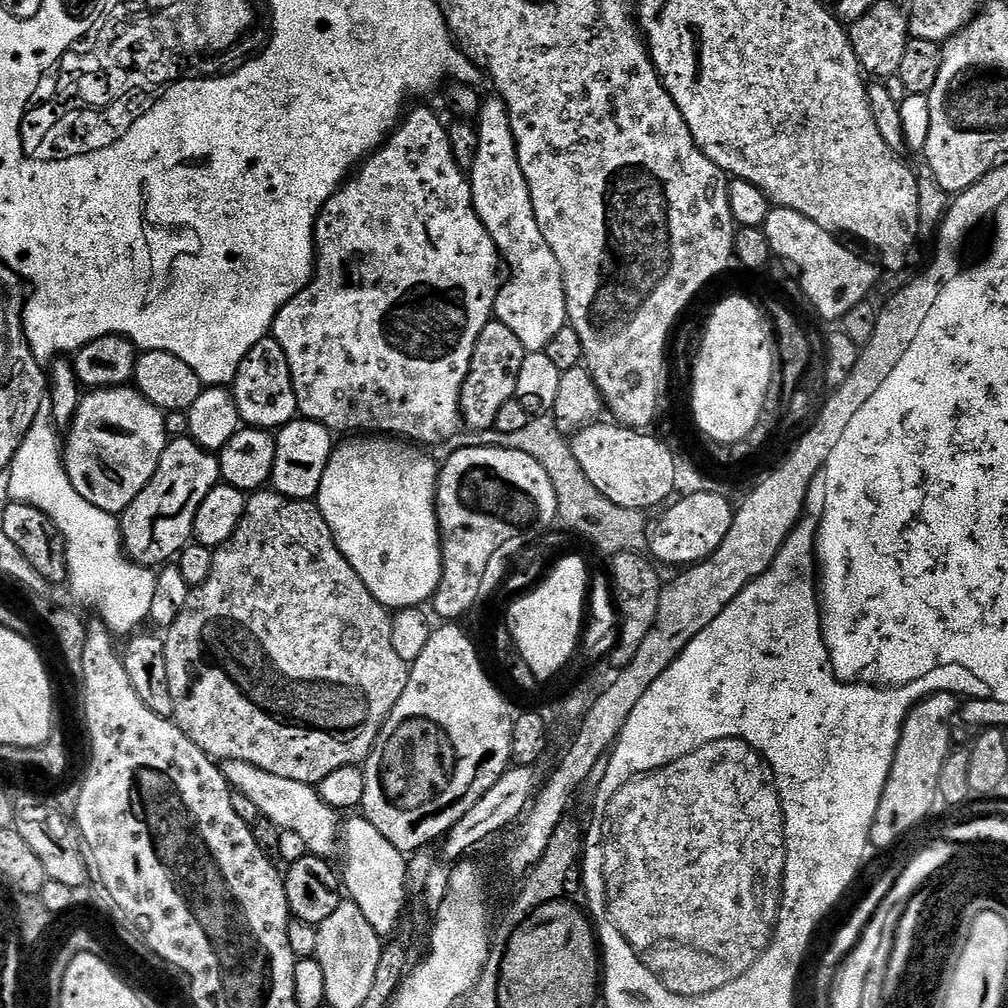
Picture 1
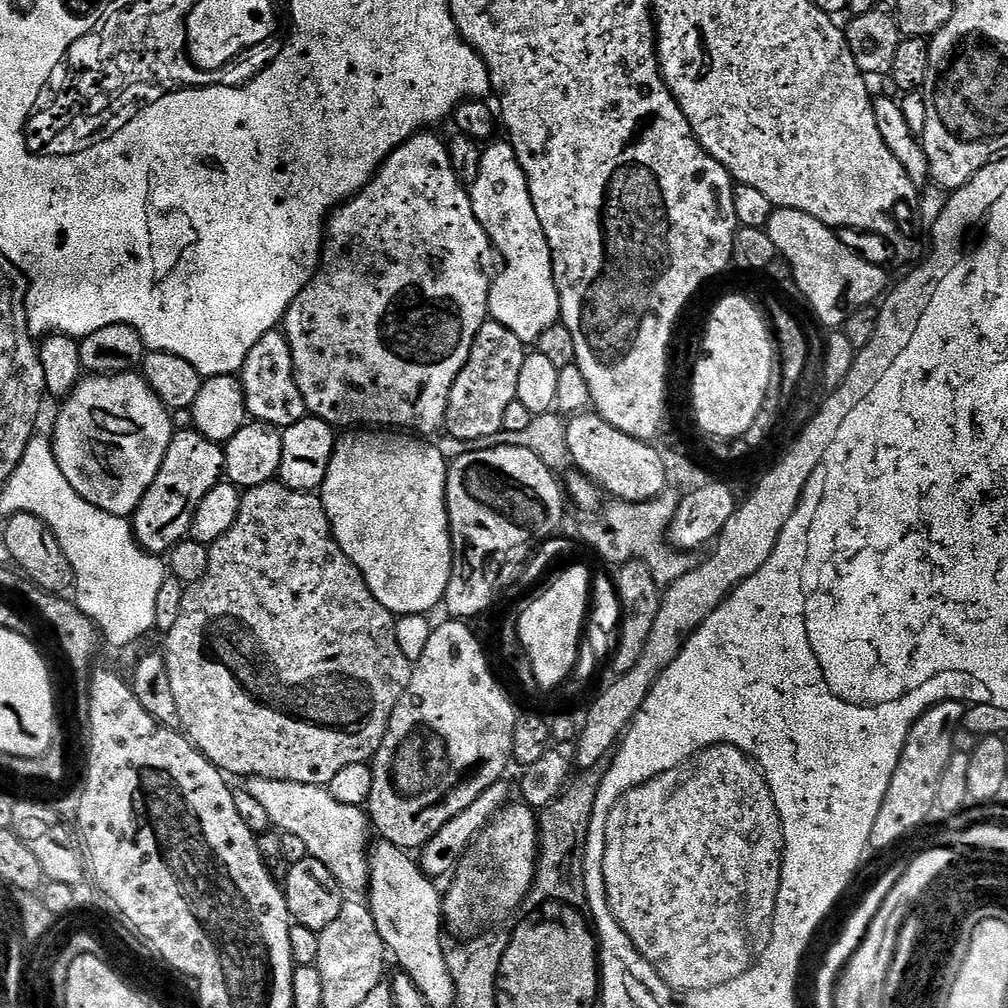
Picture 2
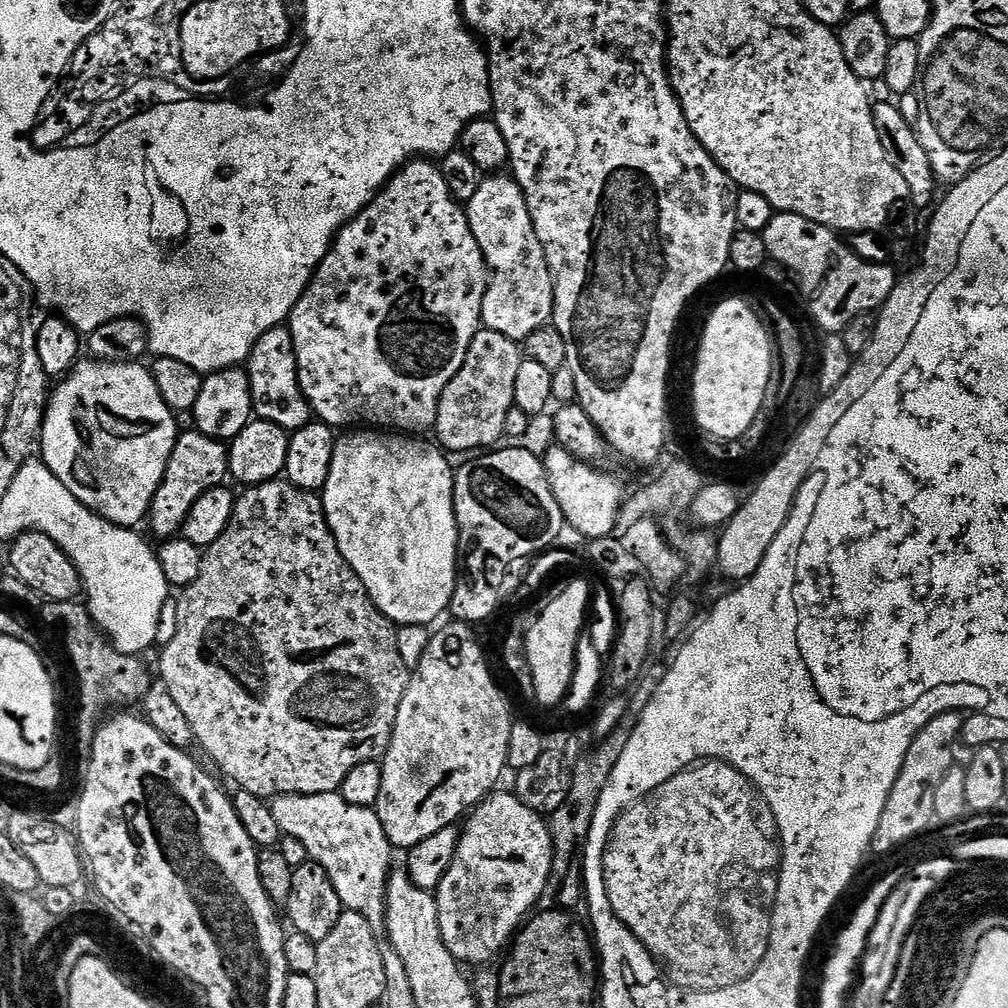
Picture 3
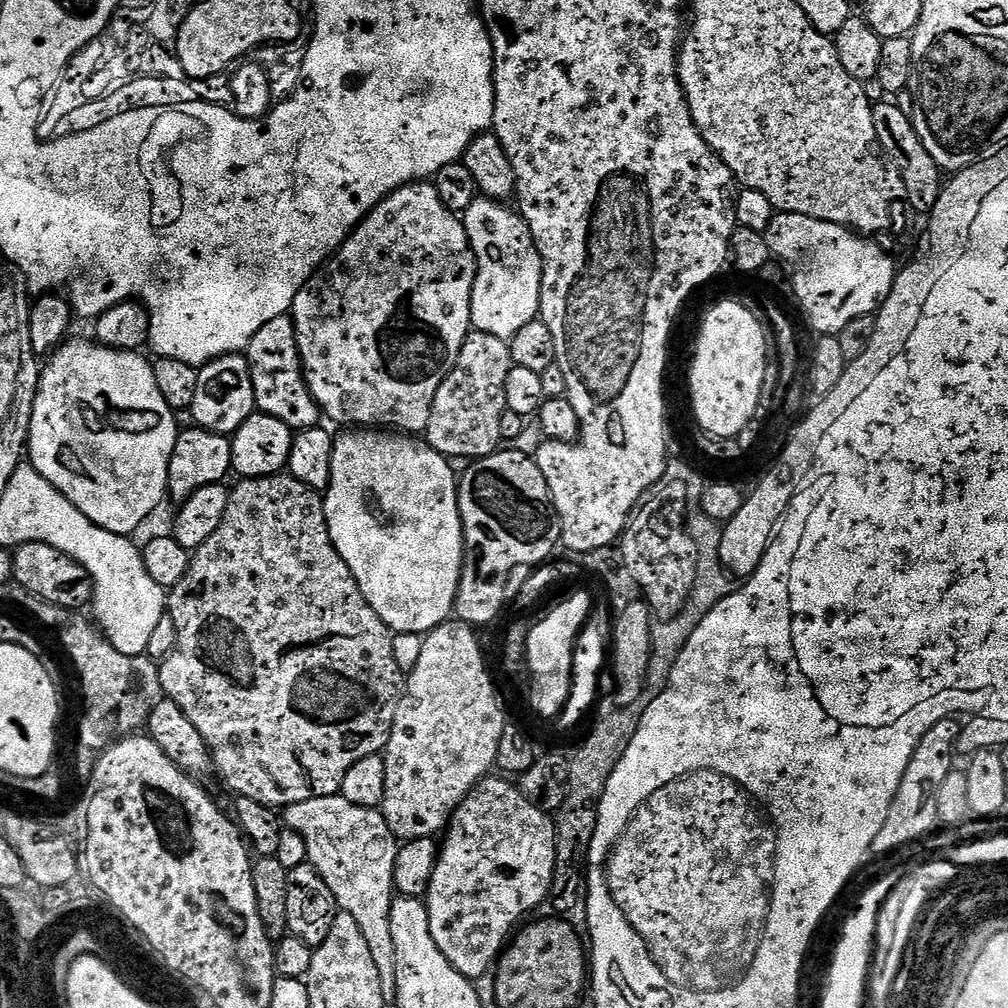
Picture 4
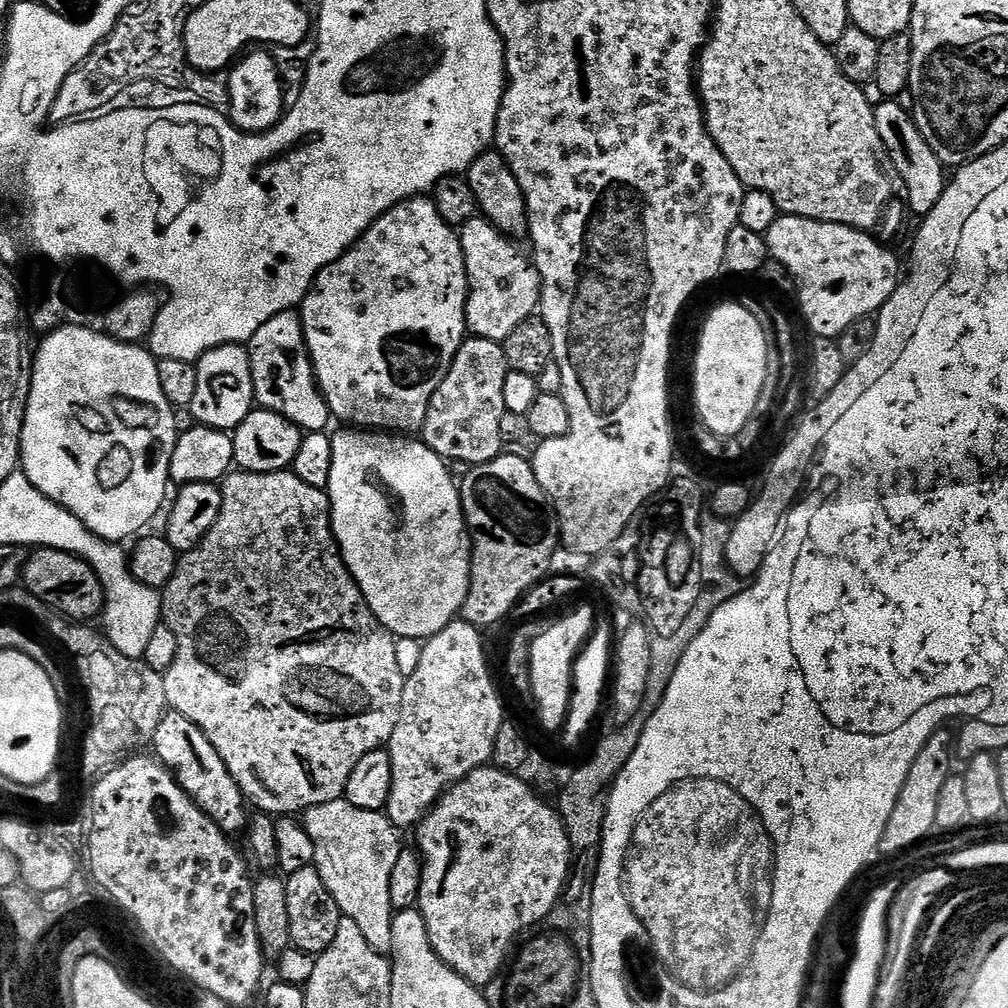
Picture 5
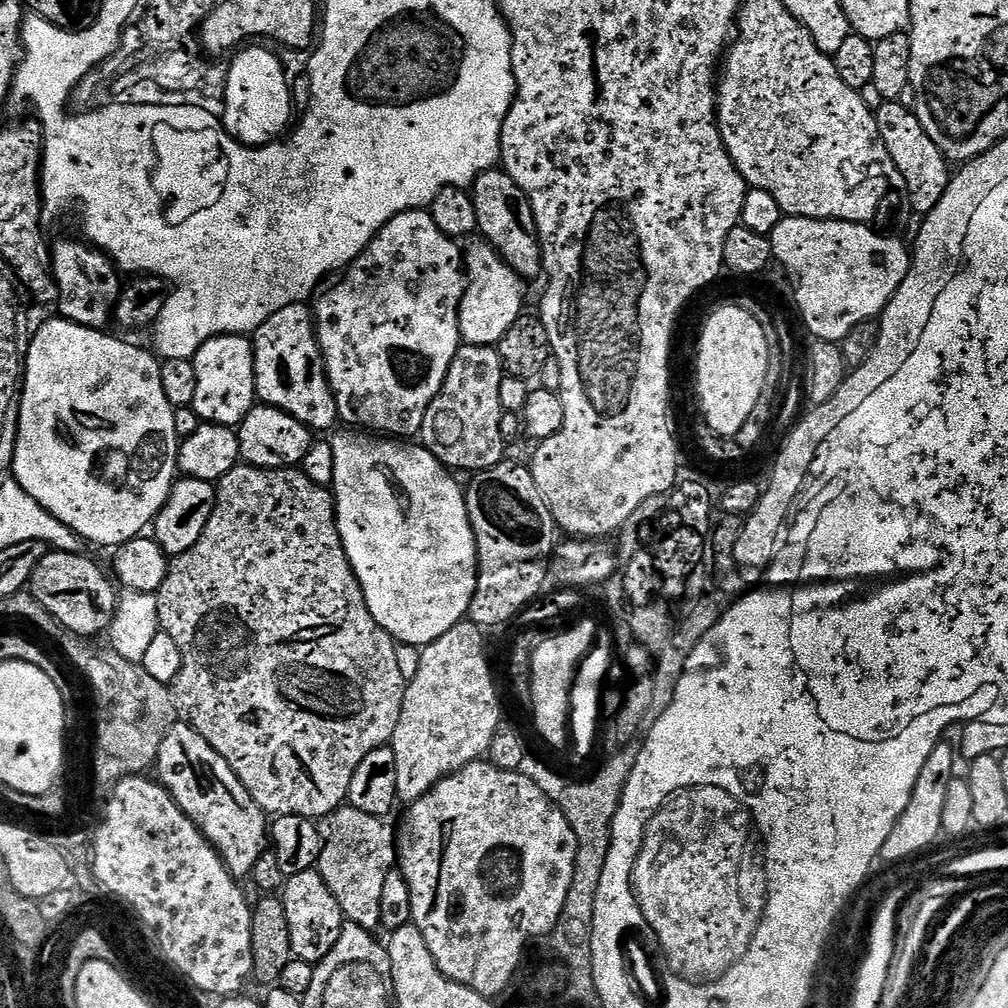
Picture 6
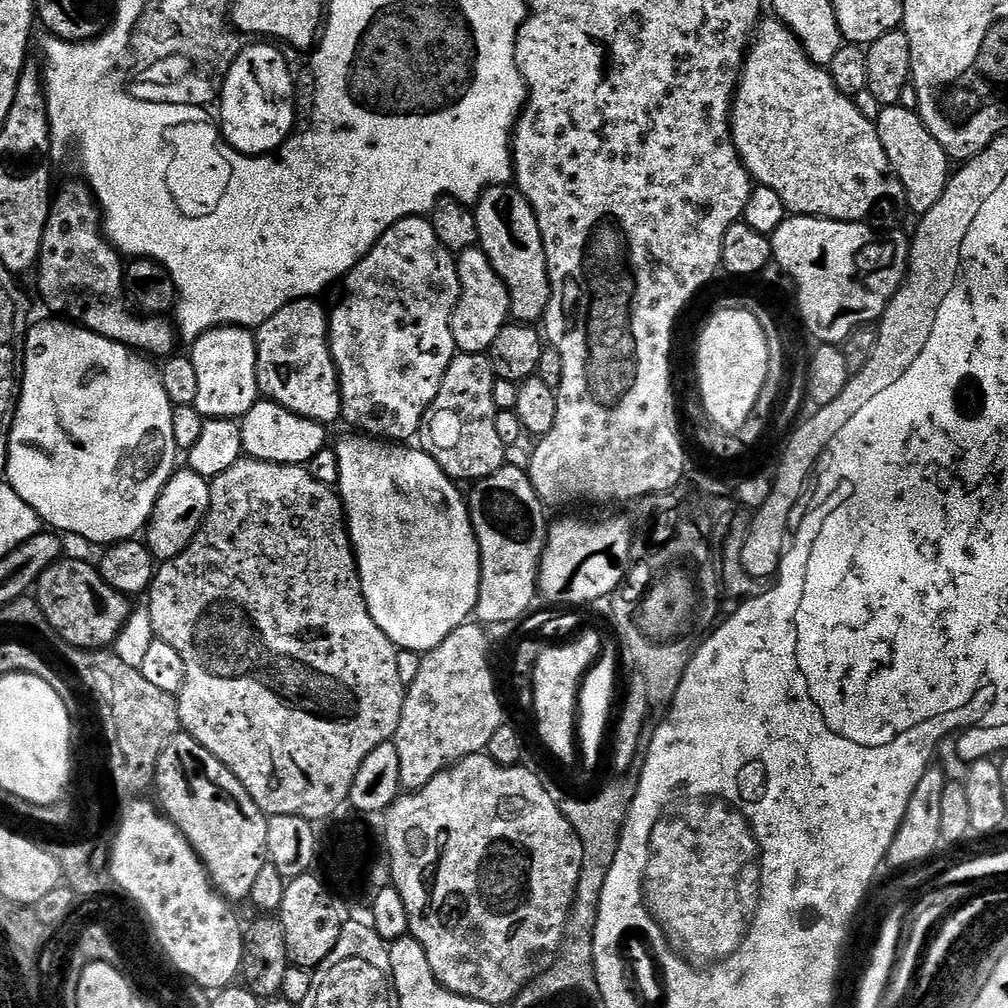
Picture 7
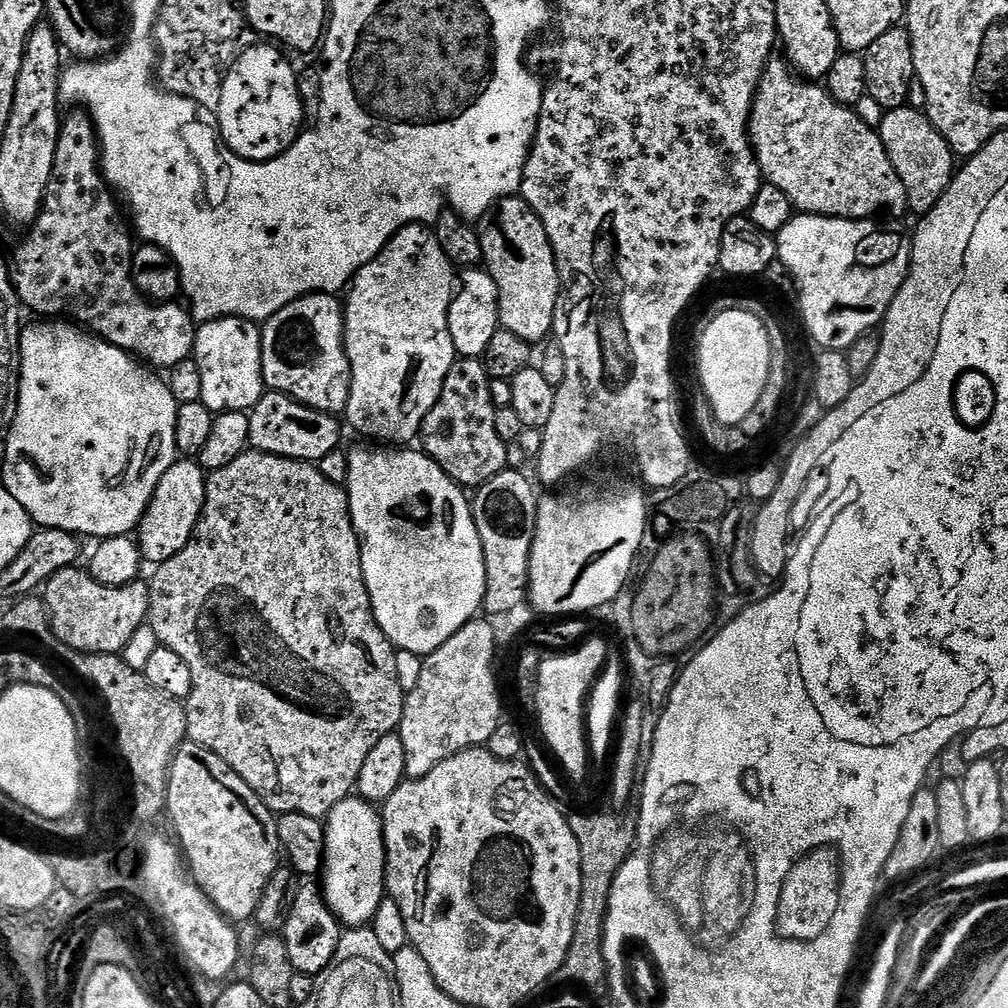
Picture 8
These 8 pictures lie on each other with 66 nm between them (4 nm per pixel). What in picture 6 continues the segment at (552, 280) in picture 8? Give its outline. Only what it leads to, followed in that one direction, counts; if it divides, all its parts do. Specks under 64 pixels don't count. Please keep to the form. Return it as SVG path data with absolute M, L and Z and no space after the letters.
M503 167L486 170L475 180L470 189L474 202L474 214L478 214L478 232L522 278L540 276L542 257L540 255L540 235L534 222L534 210L528 195L510 178Z

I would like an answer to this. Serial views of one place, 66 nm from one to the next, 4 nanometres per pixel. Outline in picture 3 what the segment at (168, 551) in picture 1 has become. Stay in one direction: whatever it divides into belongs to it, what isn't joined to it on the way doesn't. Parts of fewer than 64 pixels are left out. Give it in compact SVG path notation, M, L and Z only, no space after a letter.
M201 432L183 433L177 439L174 450L168 459L162 482L152 499L152 507L148 510L146 524L159 538L172 538L183 529L186 518L190 514L190 506L202 498L208 488L213 487L216 475L226 468L226 448L223 443L203 436Z

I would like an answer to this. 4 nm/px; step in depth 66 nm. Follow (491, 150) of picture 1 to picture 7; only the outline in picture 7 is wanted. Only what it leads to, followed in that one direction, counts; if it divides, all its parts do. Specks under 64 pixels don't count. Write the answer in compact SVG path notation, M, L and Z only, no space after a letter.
M477 246L467 248L456 256L456 269L460 279L460 297L450 318L450 330L457 352L487 353L500 331L509 323L510 298L502 278L490 266L490 258Z

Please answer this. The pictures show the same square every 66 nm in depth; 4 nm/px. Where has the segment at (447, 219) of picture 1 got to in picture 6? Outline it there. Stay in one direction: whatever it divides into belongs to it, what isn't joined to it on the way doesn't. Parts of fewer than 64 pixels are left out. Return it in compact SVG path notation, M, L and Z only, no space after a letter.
M415 208L409 212L398 214L378 230L378 234L362 250L354 262L350 262L347 268L339 274L333 275L324 281L322 287L314 296L314 319L316 321L316 337L320 343L320 352L324 356L324 371L328 374L328 381L332 387L332 393L336 399L336 415L345 425L356 430L367 430L372 434L387 434L392 438L412 438L417 435L426 418L426 410L430 402L442 390L442 382L446 382L446 374L450 370L450 362L454 362L454 354L462 347L460 339L460 303L464 297L466 277L464 274L464 258L462 248L453 237L447 236L442 230L438 230L431 211Z

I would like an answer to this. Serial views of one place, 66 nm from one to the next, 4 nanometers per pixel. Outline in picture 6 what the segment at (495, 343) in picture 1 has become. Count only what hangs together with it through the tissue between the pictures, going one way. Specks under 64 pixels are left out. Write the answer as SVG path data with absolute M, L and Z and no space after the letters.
M464 344L454 354L454 362L450 362L446 382L442 382L442 390L436 395L434 402L430 402L418 433L423 447L427 448L430 454L434 454L434 458L438 458L445 468L461 468L462 471L468 472L467 474L475 474L498 466L505 459L506 445L502 438L502 418L505 411L502 398L498 398L498 389L502 387L504 376L504 361L493 346Z

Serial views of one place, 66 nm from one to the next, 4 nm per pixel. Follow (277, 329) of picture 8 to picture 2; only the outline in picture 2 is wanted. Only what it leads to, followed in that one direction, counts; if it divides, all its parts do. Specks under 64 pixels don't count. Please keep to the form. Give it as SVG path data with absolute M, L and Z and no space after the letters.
M283 331L268 332L257 342L254 350L250 350L244 367L240 369L238 379L244 388L248 415L253 421L283 430L305 419L304 399L296 385L290 346Z

